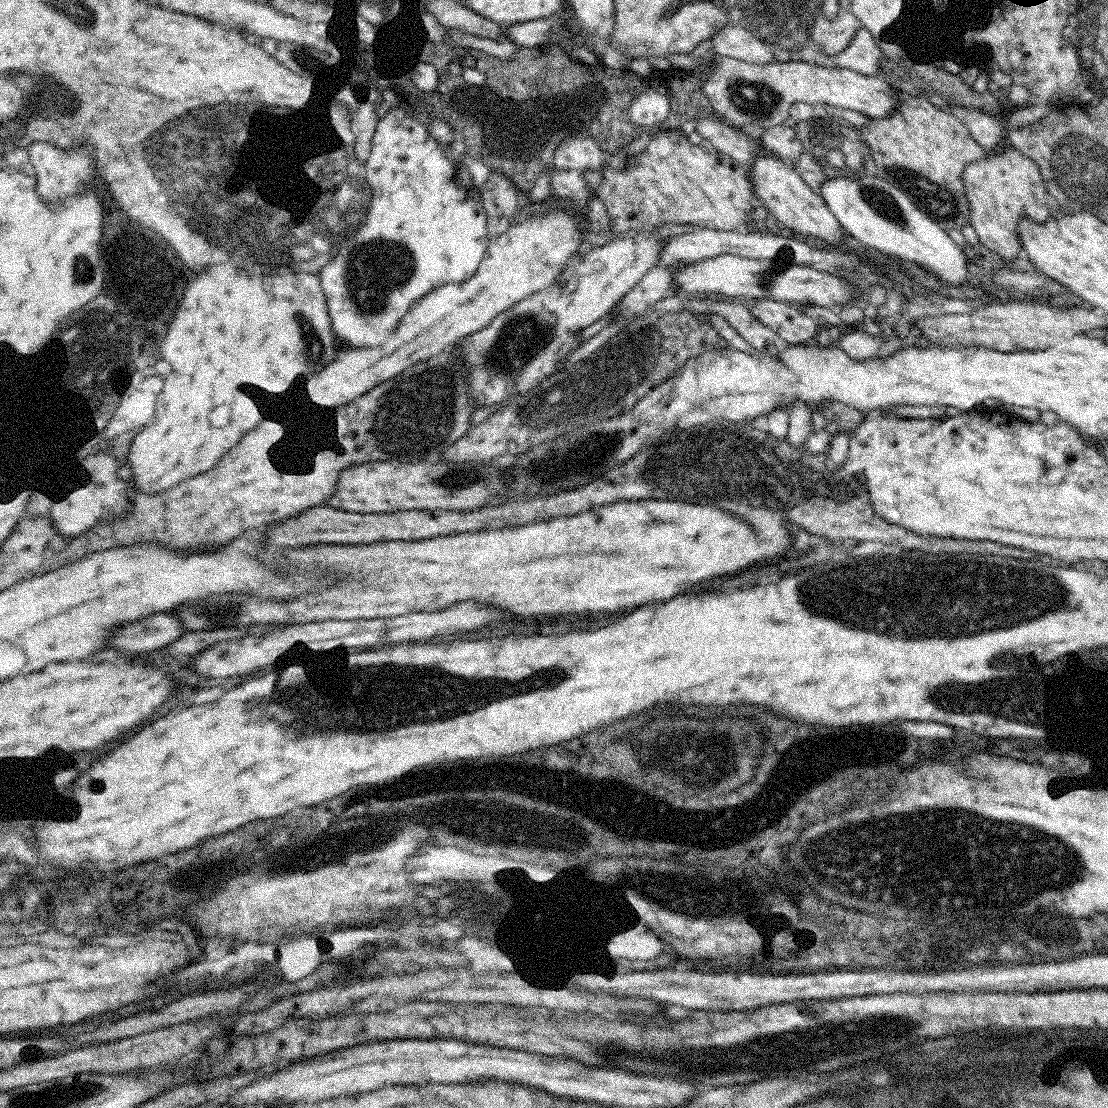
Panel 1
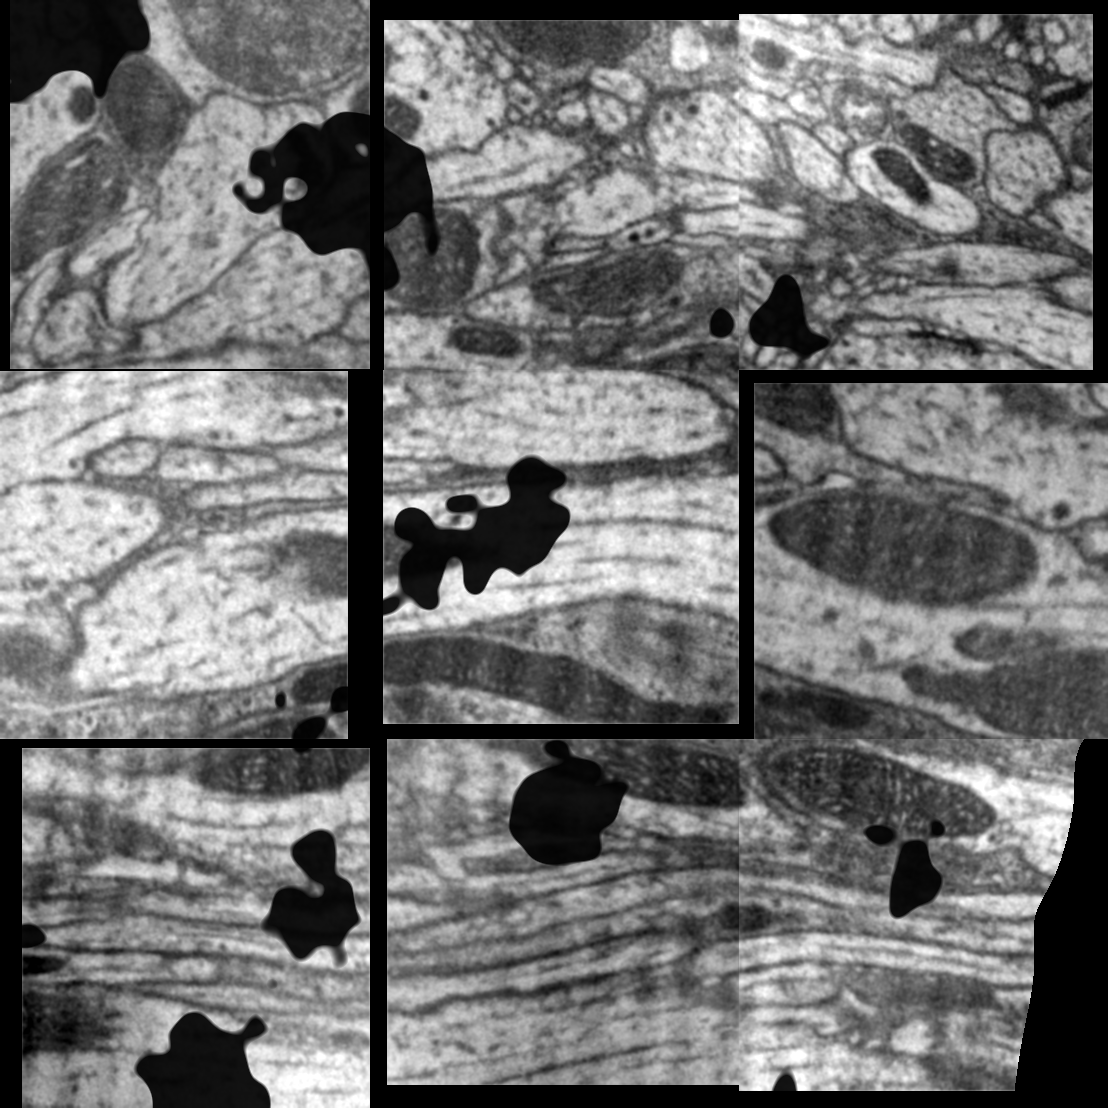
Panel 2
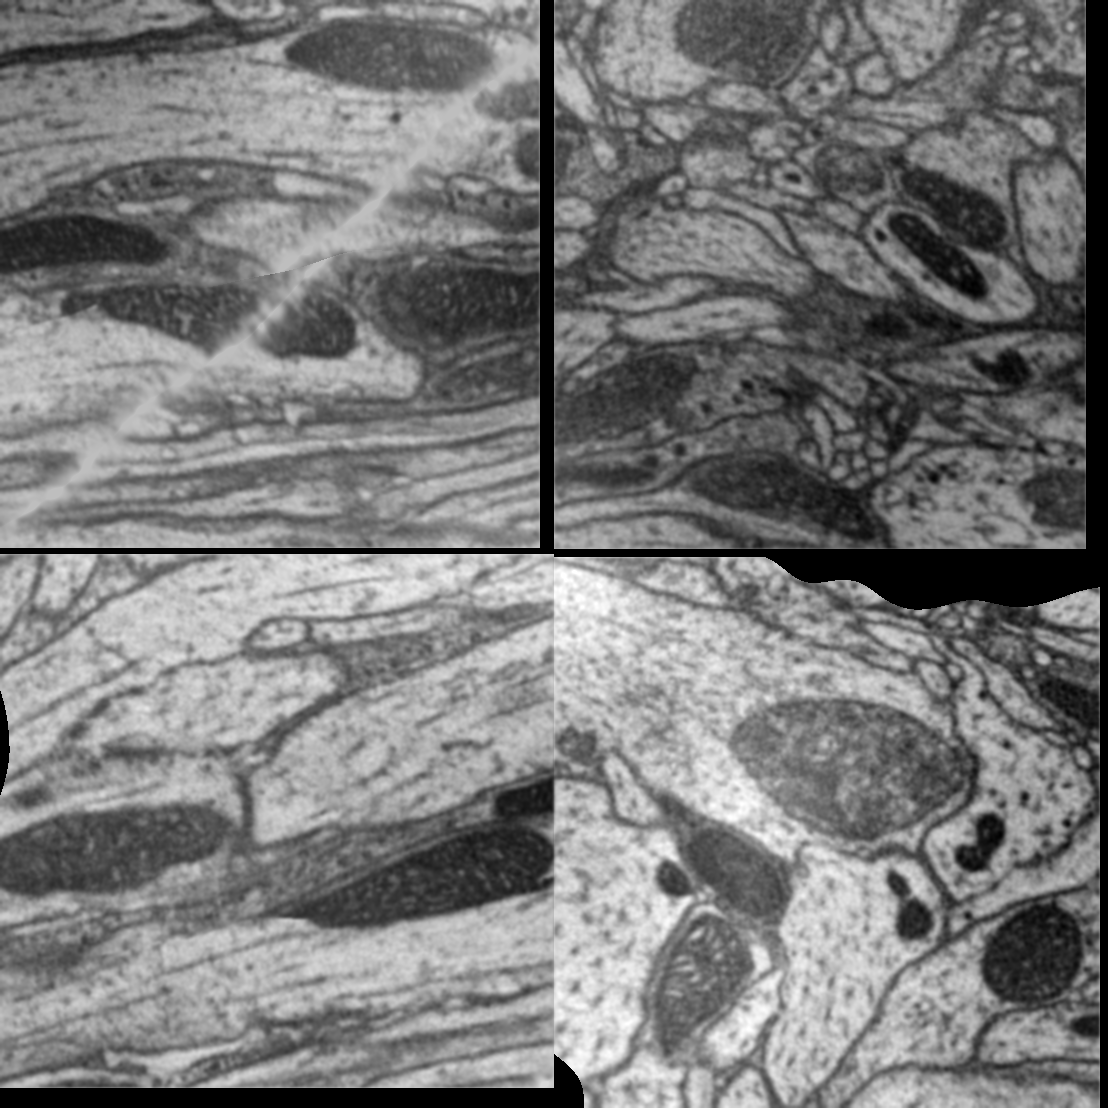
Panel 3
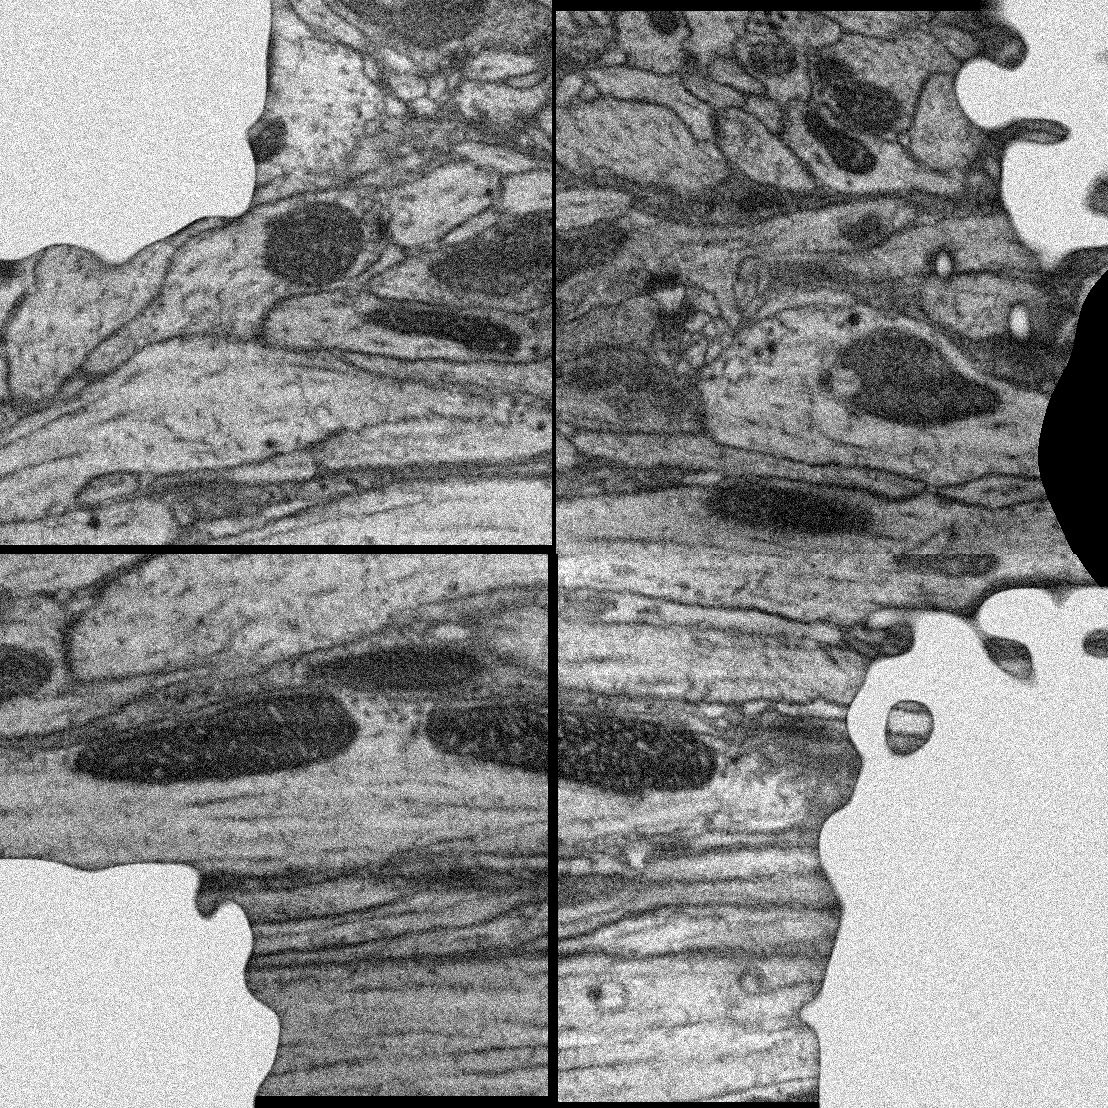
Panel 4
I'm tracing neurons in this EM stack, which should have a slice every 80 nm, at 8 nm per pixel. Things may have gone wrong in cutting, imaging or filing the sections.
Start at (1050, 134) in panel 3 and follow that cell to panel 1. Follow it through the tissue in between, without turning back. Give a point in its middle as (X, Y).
(989, 133)

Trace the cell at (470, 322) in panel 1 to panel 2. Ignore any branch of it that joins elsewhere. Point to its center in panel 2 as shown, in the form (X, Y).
(523, 155)

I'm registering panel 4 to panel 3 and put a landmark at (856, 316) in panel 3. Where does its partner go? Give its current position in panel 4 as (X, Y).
(735, 192)

